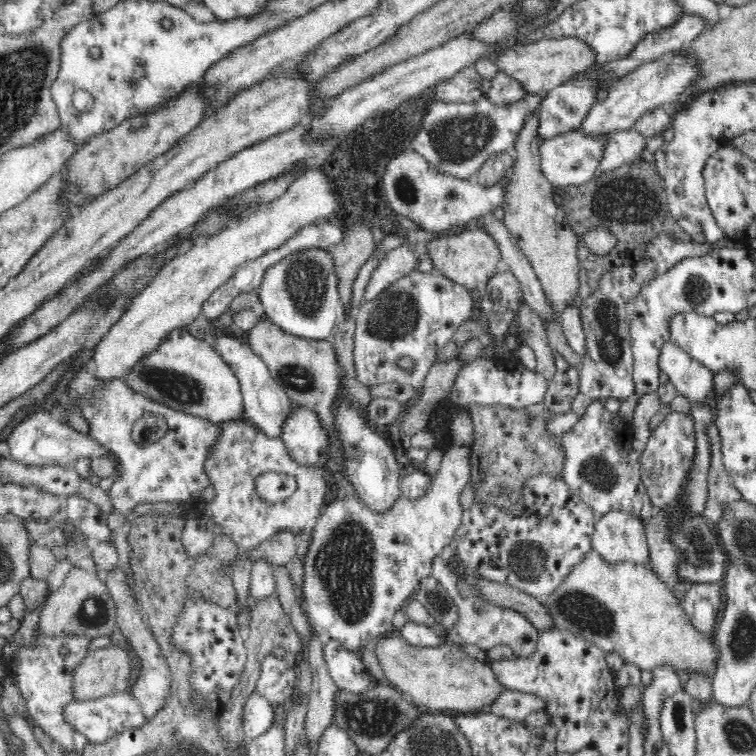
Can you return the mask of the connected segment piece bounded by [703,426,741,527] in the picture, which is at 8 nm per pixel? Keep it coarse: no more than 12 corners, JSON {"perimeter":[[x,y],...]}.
{"perimeter":[[718,427],[703,430],[710,443],[707,522],[713,527],[726,504],[741,494],[722,465]]}

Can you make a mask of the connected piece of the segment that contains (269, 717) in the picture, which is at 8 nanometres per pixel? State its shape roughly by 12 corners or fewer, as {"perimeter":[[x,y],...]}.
{"perimeter":[[252,693],[243,709],[248,740],[274,726],[273,704]]}

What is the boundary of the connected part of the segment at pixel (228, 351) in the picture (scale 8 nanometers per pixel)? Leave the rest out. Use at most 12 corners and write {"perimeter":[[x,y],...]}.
{"perimeter":[[216,336],[240,382],[242,418],[270,439],[293,401],[244,340]]}

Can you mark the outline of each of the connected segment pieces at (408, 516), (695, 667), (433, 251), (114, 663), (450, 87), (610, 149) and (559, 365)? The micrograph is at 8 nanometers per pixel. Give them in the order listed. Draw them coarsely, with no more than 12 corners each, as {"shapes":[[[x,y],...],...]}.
{"shapes":[[[470,449],[421,498],[357,495],[310,528],[302,612],[346,650],[394,614],[453,540]],[[594,549],[541,598],[553,626],[683,678],[713,675],[698,632],[645,565]],[[474,228],[426,244],[434,270],[479,292],[503,266]],[[110,645],[74,668],[71,694],[88,701],[128,690],[132,660]],[[470,66],[435,85],[435,98],[473,103],[491,79]],[[612,131],[598,172],[642,159],[648,139],[638,131]],[[556,350],[556,374],[544,402],[551,415],[572,408],[579,392],[580,368]]]}

